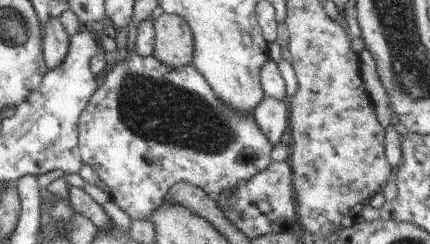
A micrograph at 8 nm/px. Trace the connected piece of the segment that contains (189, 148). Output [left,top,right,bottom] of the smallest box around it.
[78,49,274,219]

